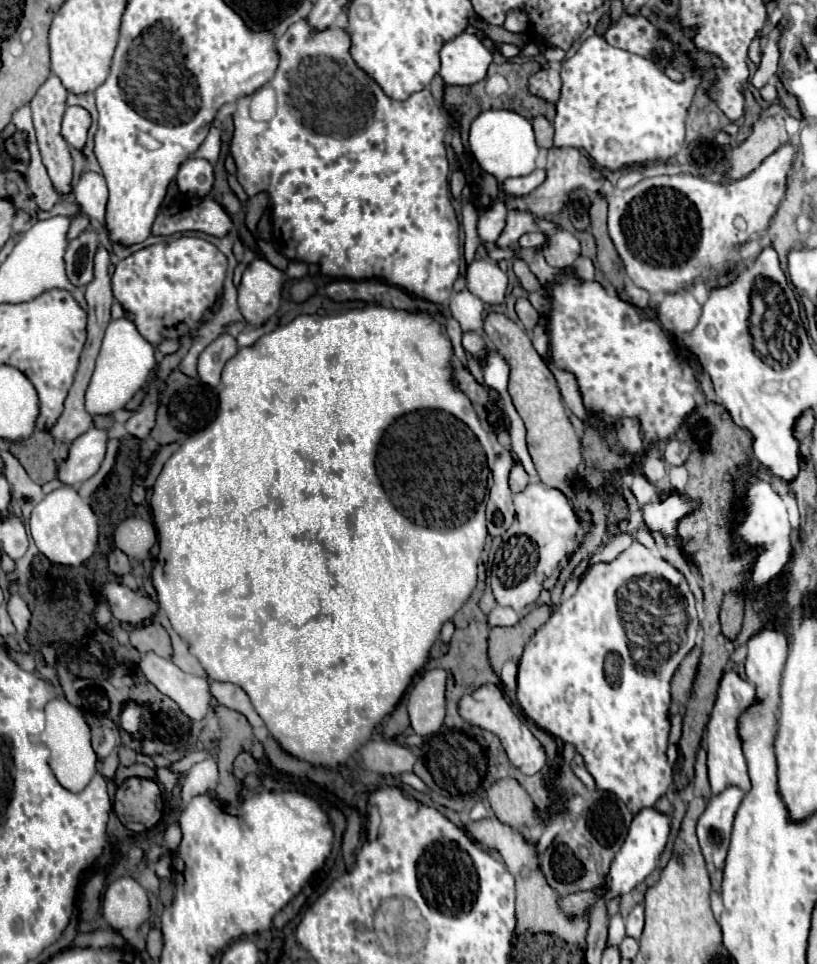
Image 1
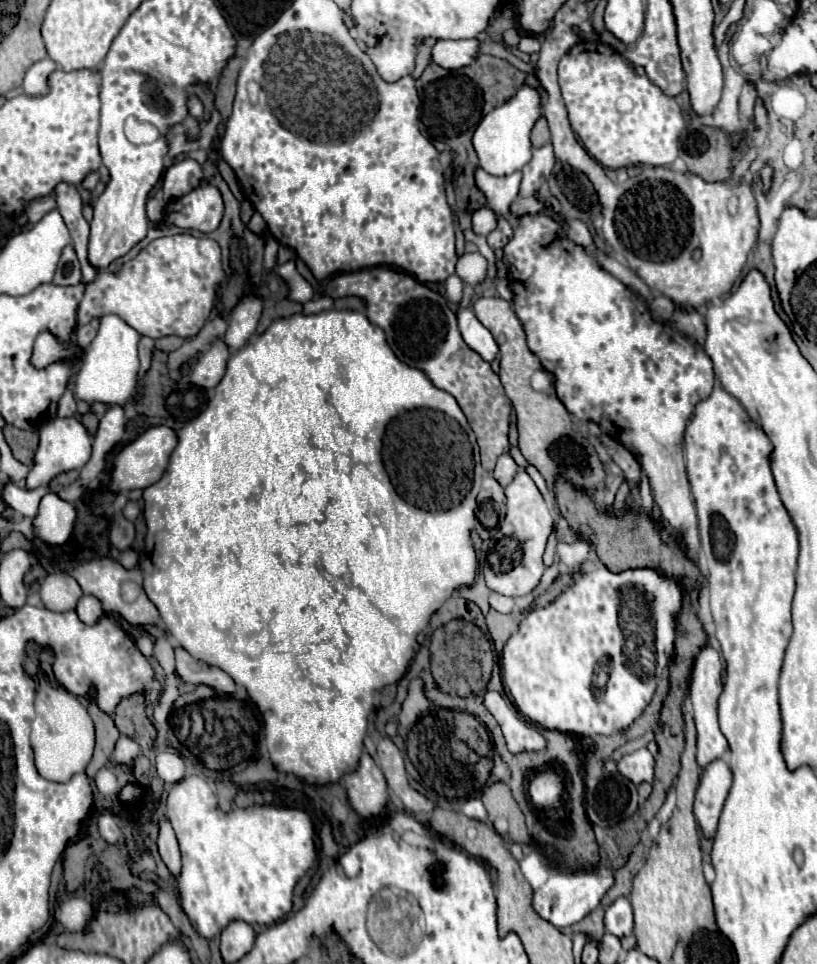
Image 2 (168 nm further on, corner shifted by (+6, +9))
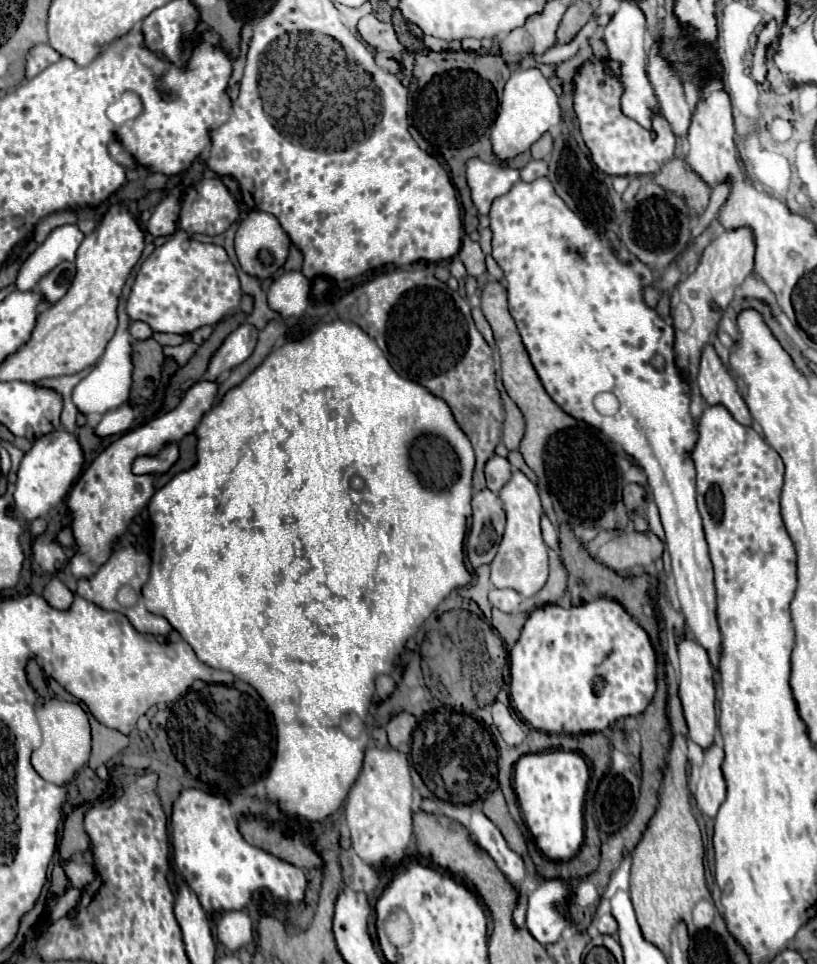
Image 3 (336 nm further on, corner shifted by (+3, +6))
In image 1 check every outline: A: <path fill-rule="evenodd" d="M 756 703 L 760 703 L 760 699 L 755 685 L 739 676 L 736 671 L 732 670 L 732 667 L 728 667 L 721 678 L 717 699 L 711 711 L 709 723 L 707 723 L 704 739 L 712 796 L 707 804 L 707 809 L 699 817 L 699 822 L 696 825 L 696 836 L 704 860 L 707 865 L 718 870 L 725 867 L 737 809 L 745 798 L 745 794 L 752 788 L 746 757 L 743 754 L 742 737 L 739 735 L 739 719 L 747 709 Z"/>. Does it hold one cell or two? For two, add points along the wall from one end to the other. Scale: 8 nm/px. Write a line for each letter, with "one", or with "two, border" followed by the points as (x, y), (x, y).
A: two, border (745, 793), (737, 786), (727, 786), (722, 791), (712, 795)

